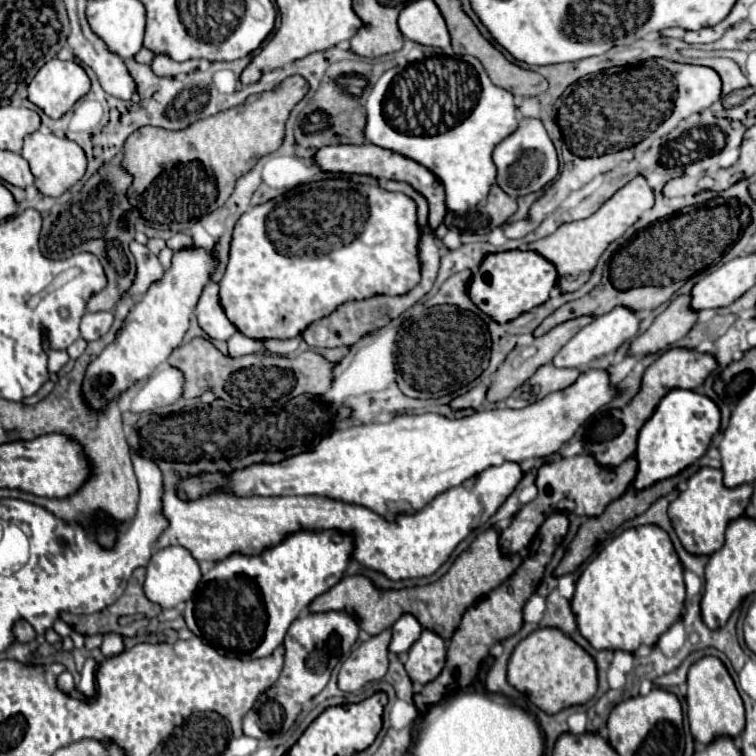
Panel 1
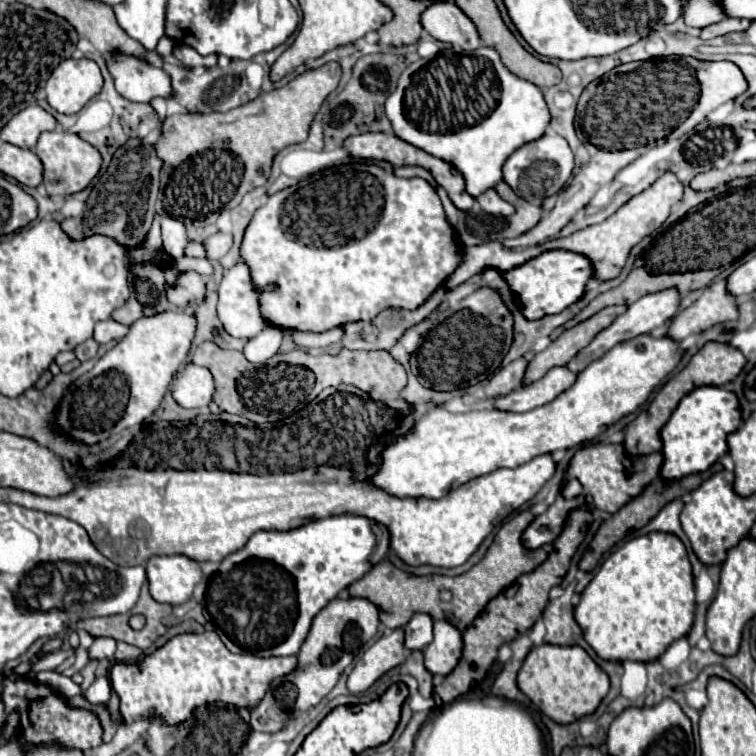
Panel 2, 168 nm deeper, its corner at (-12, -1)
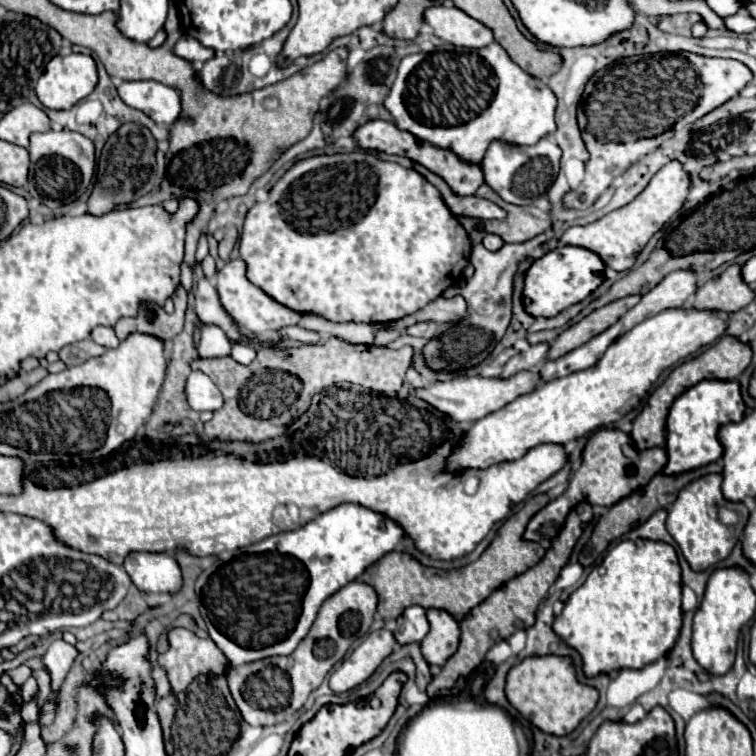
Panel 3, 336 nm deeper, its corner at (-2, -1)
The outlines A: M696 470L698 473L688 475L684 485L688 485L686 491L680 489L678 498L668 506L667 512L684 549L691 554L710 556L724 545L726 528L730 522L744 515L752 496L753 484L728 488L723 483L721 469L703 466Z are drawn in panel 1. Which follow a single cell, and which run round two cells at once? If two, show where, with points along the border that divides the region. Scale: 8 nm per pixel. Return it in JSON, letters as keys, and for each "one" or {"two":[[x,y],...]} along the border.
{"A":"one"}

